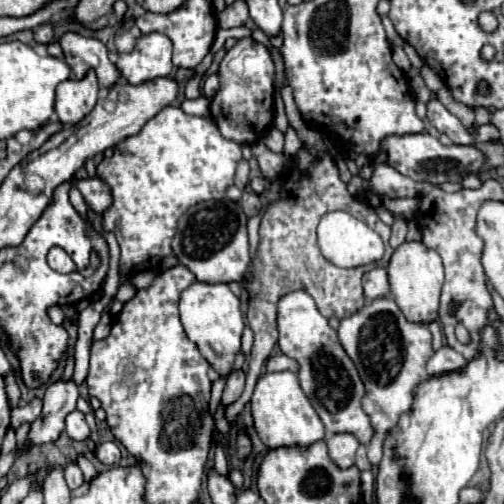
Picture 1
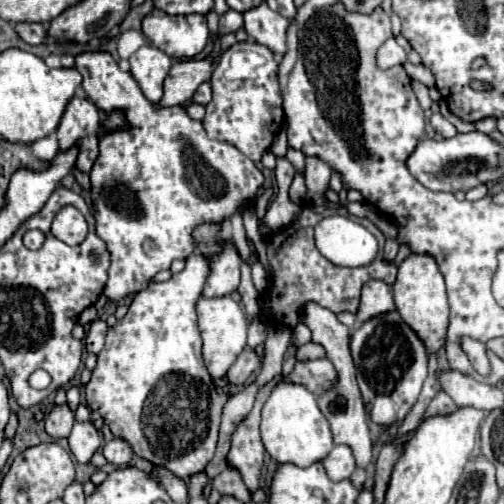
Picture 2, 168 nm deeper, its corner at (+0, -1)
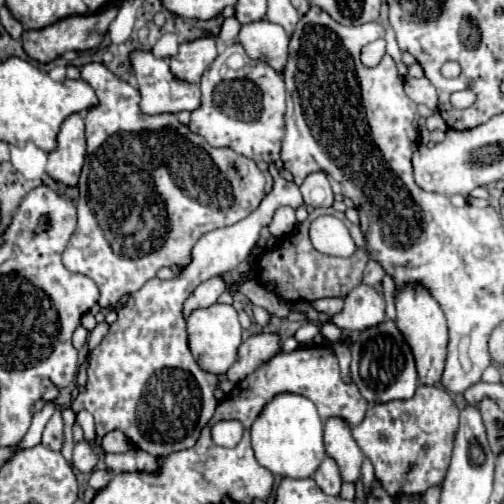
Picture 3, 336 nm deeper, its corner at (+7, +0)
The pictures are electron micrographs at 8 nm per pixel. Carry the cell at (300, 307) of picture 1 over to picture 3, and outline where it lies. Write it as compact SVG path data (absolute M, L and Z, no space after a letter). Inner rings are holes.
M332 417L324 423L324 447L328 457L332 457L340 469L344 483L356 483L360 479L362 451L352 439L352 429L338 417Z

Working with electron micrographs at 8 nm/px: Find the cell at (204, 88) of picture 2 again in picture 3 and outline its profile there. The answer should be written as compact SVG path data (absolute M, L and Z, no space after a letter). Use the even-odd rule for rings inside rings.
M134 51L130 55L134 77L140 85L140 109L146 115L158 113L180 113L180 111L194 111L200 107L200 87L188 81L176 79L170 71L169 59L156 59L150 51Z

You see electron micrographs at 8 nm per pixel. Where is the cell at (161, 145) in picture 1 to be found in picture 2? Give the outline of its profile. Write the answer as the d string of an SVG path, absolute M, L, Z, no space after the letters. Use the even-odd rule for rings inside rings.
M81 52L79 56L75 56L75 68L81 72L83 76L83 90L87 92L89 100L101 110L101 112L111 112L115 108L123 110L125 116L127 116L127 122L131 124L129 130L115 130L115 132L107 132L103 136L99 136L99 156L89 172L91 176L91 198L93 198L93 206L95 206L95 220L97 220L97 234L99 238L105 240L107 244L107 250L111 252L111 268L109 268L109 280L107 280L107 286L105 286L105 294L109 300L119 300L119 298L125 298L129 294L137 294L139 290L147 288L149 286L149 280L161 272L161 270L167 270L171 266L173 260L177 258L187 258L189 254L193 254L195 246L193 246L193 238L191 238L191 230L195 228L195 224L201 224L201 222L223 222L225 218L229 218L233 212L237 210L243 210L247 208L255 198L257 198L257 192L259 188L263 186L263 174L261 170L239 150L235 148L233 144L229 142L219 142L219 140L211 140L203 128L203 122L199 120L193 120L189 118L189 114L185 112L183 106L171 106L171 108L155 108L145 96L143 92L139 90L135 78L129 74L129 72L123 72L119 68L119 64L111 58L109 52Z

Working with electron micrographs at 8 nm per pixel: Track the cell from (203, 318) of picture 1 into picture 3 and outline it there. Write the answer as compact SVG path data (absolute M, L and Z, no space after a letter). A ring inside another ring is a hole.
M216 303L206 309L196 309L186 319L186 331L188 331L188 347L204 371L224 375L236 361L236 351L242 343L242 327L238 323L238 315L232 305Z

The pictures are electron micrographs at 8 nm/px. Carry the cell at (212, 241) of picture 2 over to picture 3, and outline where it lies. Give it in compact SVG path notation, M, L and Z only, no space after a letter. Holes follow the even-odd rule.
M212 277L212 279L206 279L202 281L194 291L192 295L184 301L182 305L182 315L188 317L192 311L196 309L202 309L202 307L210 307L216 303L216 299L220 297L220 293L226 291L226 283L220 279L220 277Z

